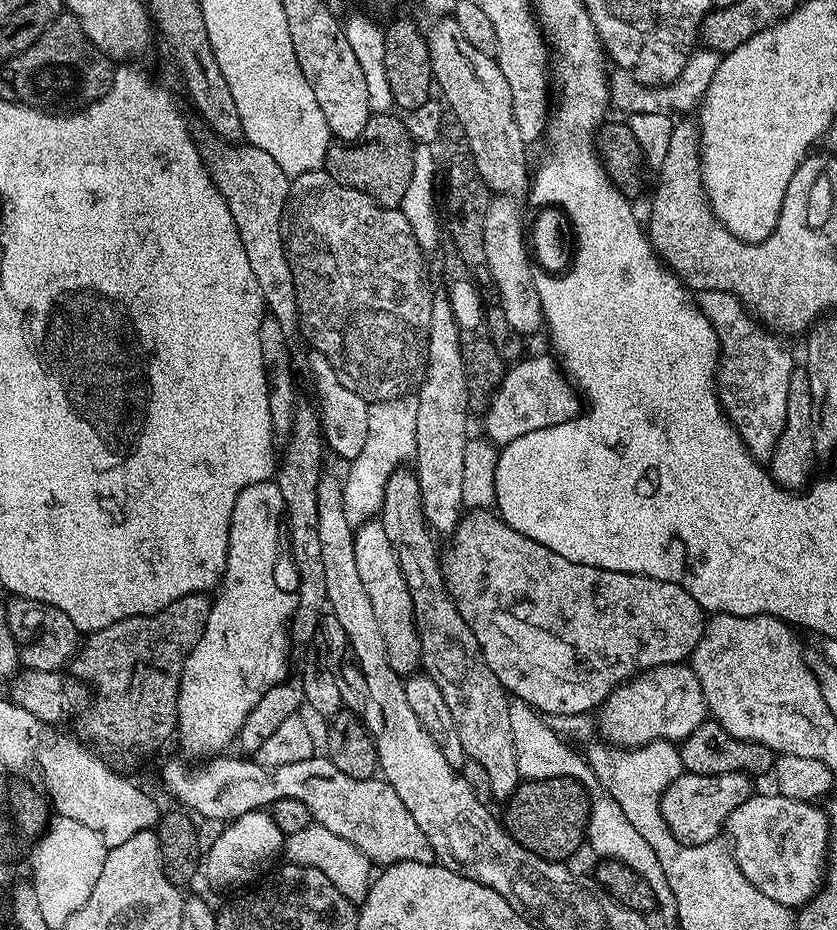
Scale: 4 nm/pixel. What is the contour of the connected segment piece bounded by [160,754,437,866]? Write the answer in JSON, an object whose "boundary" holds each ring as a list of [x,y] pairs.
{"boundary":[[[217,754],[205,759],[197,763],[200,764],[197,768],[187,768],[180,760],[166,761],[160,772],[165,790],[174,799],[181,800],[185,804],[181,805],[197,817],[205,816],[219,822],[231,822],[247,812],[271,809],[272,804],[282,798],[298,798],[298,802],[310,810],[315,823],[326,826],[326,830],[338,834],[338,838],[346,838],[346,842],[358,846],[373,865],[437,863],[430,842],[426,842],[426,834],[418,830],[418,822],[410,818],[410,810],[402,806],[402,798],[394,794],[387,780],[350,778],[350,774],[342,774],[342,770],[338,770],[338,766],[334,766],[334,762],[324,754],[314,754],[302,762],[273,768],[257,764],[252,758],[228,755]]]}

